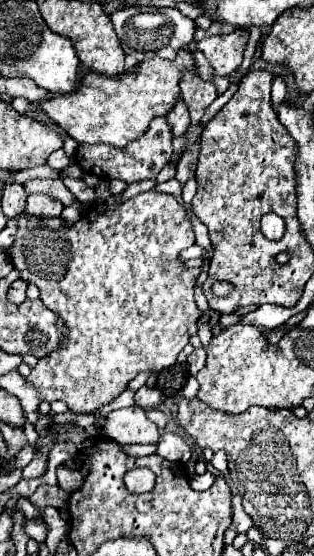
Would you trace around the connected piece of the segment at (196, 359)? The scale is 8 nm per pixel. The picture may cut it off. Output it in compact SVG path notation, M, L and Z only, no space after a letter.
M195 349L189 357L187 357L187 365L189 365L189 373L197 375L203 367L205 367L205 349Z

